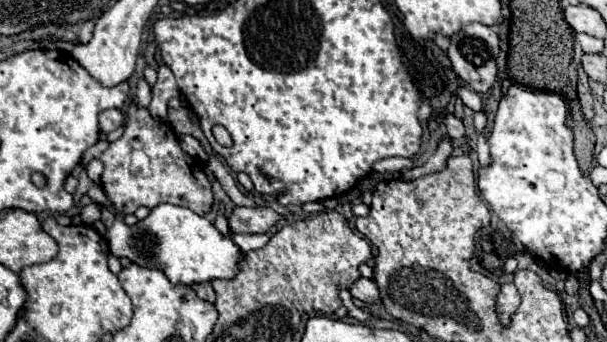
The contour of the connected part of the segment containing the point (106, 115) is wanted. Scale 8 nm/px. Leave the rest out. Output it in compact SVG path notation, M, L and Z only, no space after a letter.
M107 109L107 111L103 111L99 115L99 131L103 135L107 135L109 131L113 131L113 129L117 129L121 125L123 125L123 115L121 115L119 109Z

